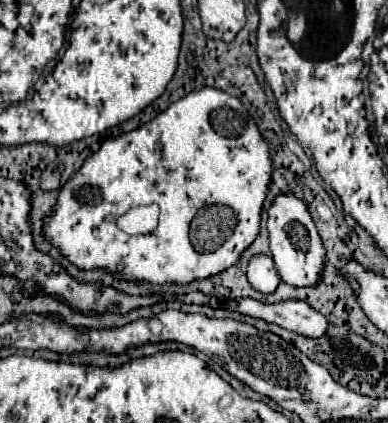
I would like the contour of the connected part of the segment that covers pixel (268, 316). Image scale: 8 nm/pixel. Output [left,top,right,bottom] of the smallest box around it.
[238,299,328,339]

